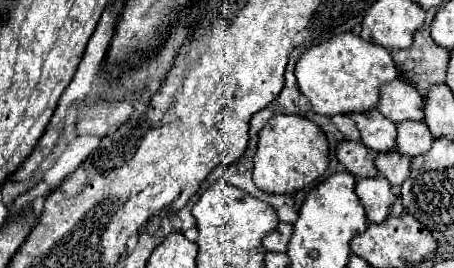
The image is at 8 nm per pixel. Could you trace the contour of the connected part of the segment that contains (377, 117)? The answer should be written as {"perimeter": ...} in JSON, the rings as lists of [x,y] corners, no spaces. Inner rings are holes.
{"perimeter":[[[376,108],[360,114],[350,114],[362,134],[362,144],[374,152],[388,152],[396,148],[396,126]]]}

